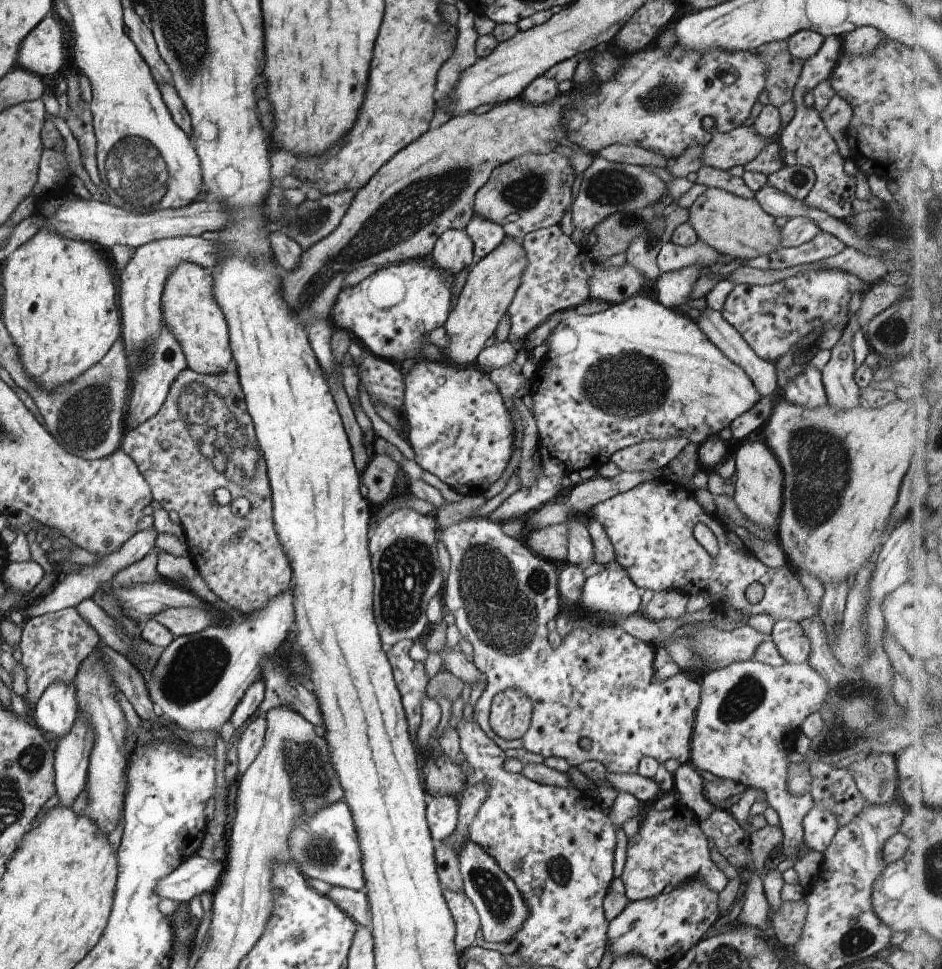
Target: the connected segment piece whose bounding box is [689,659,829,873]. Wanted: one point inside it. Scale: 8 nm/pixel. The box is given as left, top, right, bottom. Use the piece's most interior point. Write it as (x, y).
(746, 726)

